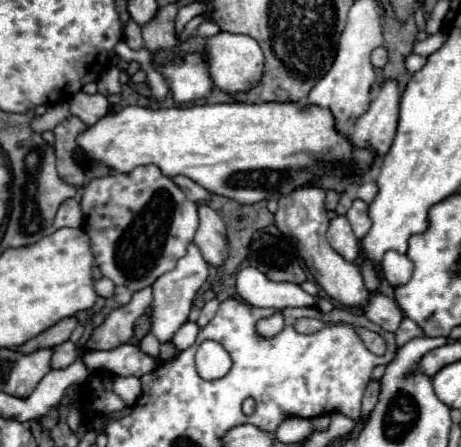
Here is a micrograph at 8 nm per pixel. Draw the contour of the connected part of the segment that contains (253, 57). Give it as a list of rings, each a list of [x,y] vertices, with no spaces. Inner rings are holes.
[[[218,32],[216,36],[210,36],[204,40],[204,50],[202,50],[204,60],[208,62],[210,78],[214,86],[222,88],[224,92],[246,92],[258,84],[258,78],[262,76],[262,50],[258,42],[250,36],[244,34],[230,34],[230,32]]]

